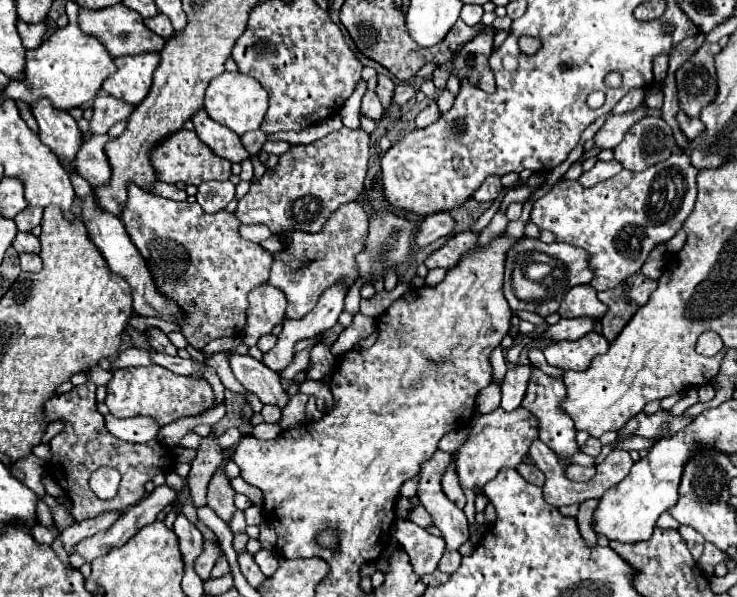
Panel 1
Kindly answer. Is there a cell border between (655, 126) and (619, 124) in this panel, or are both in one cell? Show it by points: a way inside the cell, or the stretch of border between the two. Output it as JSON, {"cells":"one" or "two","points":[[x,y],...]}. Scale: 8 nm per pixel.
{"cells":"two","points":[[613,150],[623,140],[625,133],[627,133],[627,131],[637,121],[643,120],[645,117],[648,116],[661,116]]}

